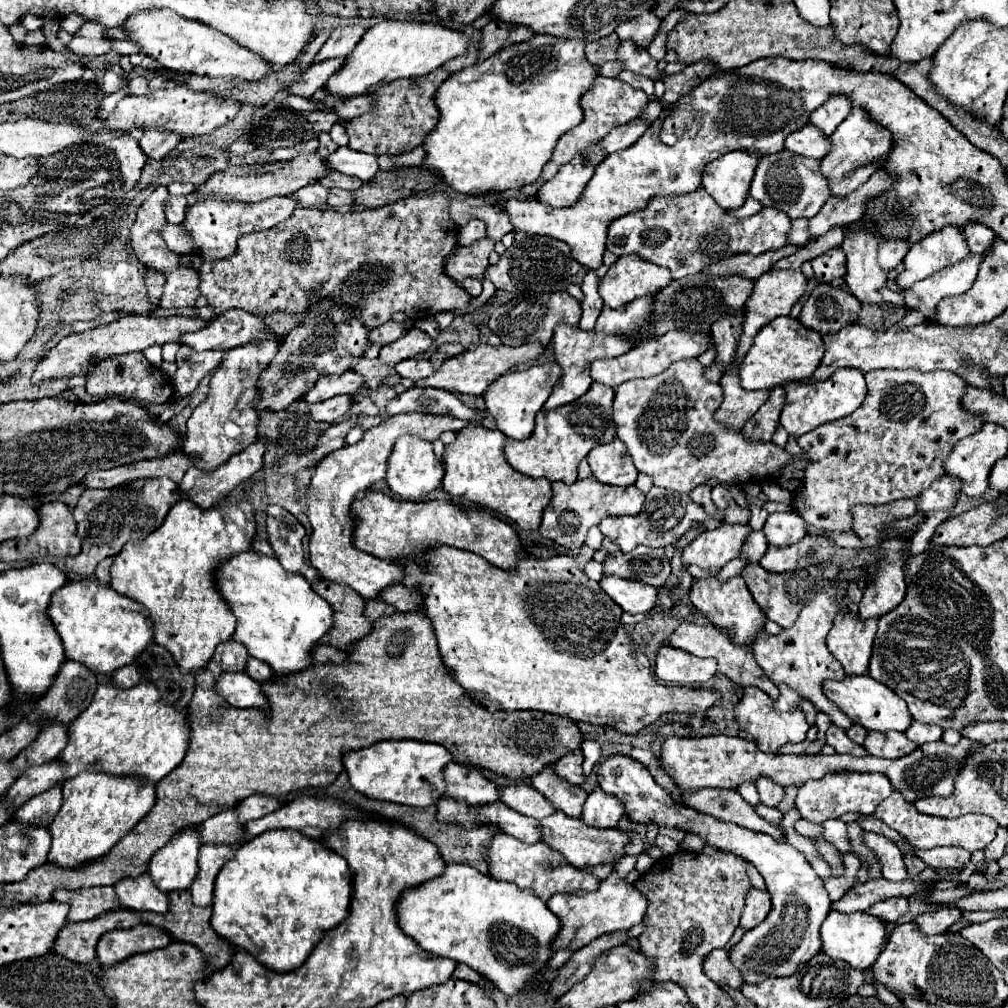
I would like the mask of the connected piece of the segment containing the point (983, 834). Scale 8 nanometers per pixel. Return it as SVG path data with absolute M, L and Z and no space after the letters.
M893 790L889 798L885 798L877 809L875 816L881 818L885 824L895 828L901 836L905 836L909 842L913 842L915 848L935 848L935 846L957 846L967 852L975 852L985 848L997 832L997 822L983 814L965 814L959 818L937 818L937 816L925 816L915 810L911 802L907 802L901 792Z

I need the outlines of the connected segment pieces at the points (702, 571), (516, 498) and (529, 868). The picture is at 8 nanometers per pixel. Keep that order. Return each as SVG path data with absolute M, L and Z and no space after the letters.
M721 524L715 530L701 532L681 556L683 568L693 578L707 578L709 574L717 574L729 560L739 556L741 542L745 534L749 534L749 526L729 526Z
M469 424L467 428L457 432L457 438L445 446L445 476L443 488L453 498L465 498L481 508L495 510L507 518L511 518L521 530L537 530L541 524L543 510L551 502L551 482L545 478L529 478L511 468L505 460L503 446L507 436L497 428L489 430L481 424Z
M495 834L485 844L483 858L489 864L491 878L515 882L521 888L531 888L543 902L547 902L553 894L575 894L581 890L591 892L591 890L599 888L599 878L595 878L593 874L585 874L583 870L577 870L575 866L571 866L567 862L557 864L555 860L551 860L551 848L545 846L545 842L525 844L509 834Z

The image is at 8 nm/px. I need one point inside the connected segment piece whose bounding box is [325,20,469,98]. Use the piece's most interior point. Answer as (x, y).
(392, 49)

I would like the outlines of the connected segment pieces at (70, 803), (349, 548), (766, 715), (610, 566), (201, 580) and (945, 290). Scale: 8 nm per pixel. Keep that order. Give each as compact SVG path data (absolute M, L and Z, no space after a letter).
M81 772L79 776L63 784L63 806L49 826L49 834L53 842L51 842L47 862L57 864L61 868L77 868L81 864L87 864L105 856L129 830L133 830L133 826L137 826L149 814L153 804L155 804L153 784L141 784L139 780L133 780L133 778L117 778L109 774L99 774L99 772Z
M421 412L397 414L387 418L383 424L369 428L359 444L343 446L331 452L315 466L315 474L309 484L309 496L305 498L303 492L299 492L299 500L305 504L305 510L313 526L313 534L309 538L309 548L311 548L309 566L315 568L321 578L353 588L363 600L373 600L385 586L397 584L401 580L403 572L397 564L375 558L353 546L353 530L351 530L353 524L351 524L349 510L359 492L367 490L373 482L385 478L387 462L393 444L399 436L417 434L419 438L433 442L439 438L441 432L453 430L453 420L455 420L453 416L435 416L435 414L421 414Z
M779 684L779 698L777 700L771 700L759 688L747 686L747 688L743 688L743 698L735 706L735 720L737 720L741 730L753 734L757 746L763 752L773 754L773 752L777 752L787 742L801 742L801 740L805 740L809 724L805 722L805 716L801 712L799 702L801 702L801 696L797 696L785 684Z
M637 546L629 554L621 554L619 550L609 554L603 562L603 574L617 574L619 578L639 580L659 588L667 584L667 578L671 576L671 566L661 548L649 550L647 546Z
M183 496L169 510L165 522L153 534L149 534L143 542L127 542L123 550L115 556L115 562L109 570L111 576L109 586L115 592L139 602L149 612L149 618L153 620L153 642L171 652L181 674L205 668L211 656L215 654L217 644L233 636L235 616L221 598L221 594L217 592L213 572L221 564L221 560L251 550L253 536L255 536L255 516L249 502L237 502L237 504L221 502L211 510L201 510L193 506L189 498Z
M969 254L965 260L957 262L955 266L947 266L945 270L933 274L933 278L925 278L917 282L917 286L903 292L907 318L899 322L899 326L913 326L921 322L937 322L935 308L937 302L945 296L963 294L973 286L979 264L983 262L985 254Z

